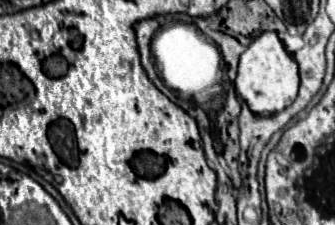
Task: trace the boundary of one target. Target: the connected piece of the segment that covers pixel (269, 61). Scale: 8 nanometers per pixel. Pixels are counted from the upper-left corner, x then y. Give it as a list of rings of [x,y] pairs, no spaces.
[[[263,32],[239,56],[239,70],[235,78],[237,98],[241,98],[253,114],[263,116],[263,114],[275,114],[285,110],[297,98],[297,90],[299,90],[297,62],[285,50],[283,42],[275,32]]]

